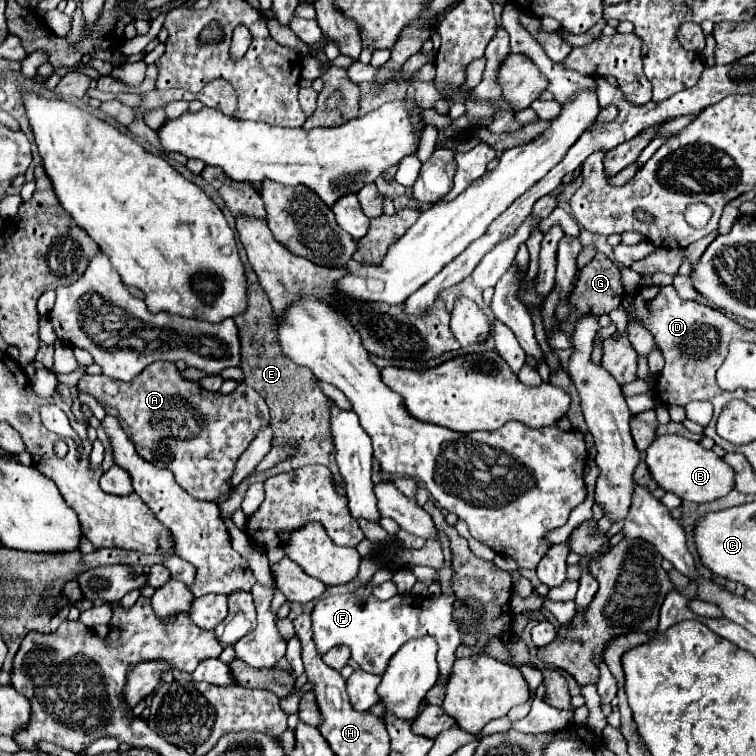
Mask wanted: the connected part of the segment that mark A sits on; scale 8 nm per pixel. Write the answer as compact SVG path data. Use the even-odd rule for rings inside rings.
M155 362L149 370L135 376L133 382L117 382L119 392L115 396L103 392L107 382L111 378L103 374L85 374L77 382L77 390L97 398L105 412L119 420L143 460L171 470L181 488L199 500L215 500L221 494L229 494L231 486L227 480L237 458L269 420L265 400L251 386L237 384L229 396L207 392L199 384L183 380L173 362Z

